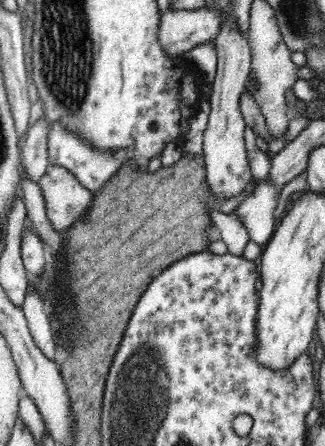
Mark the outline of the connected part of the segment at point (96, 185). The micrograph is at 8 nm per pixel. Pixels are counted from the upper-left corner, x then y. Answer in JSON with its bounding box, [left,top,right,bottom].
[48,124,132,193]

